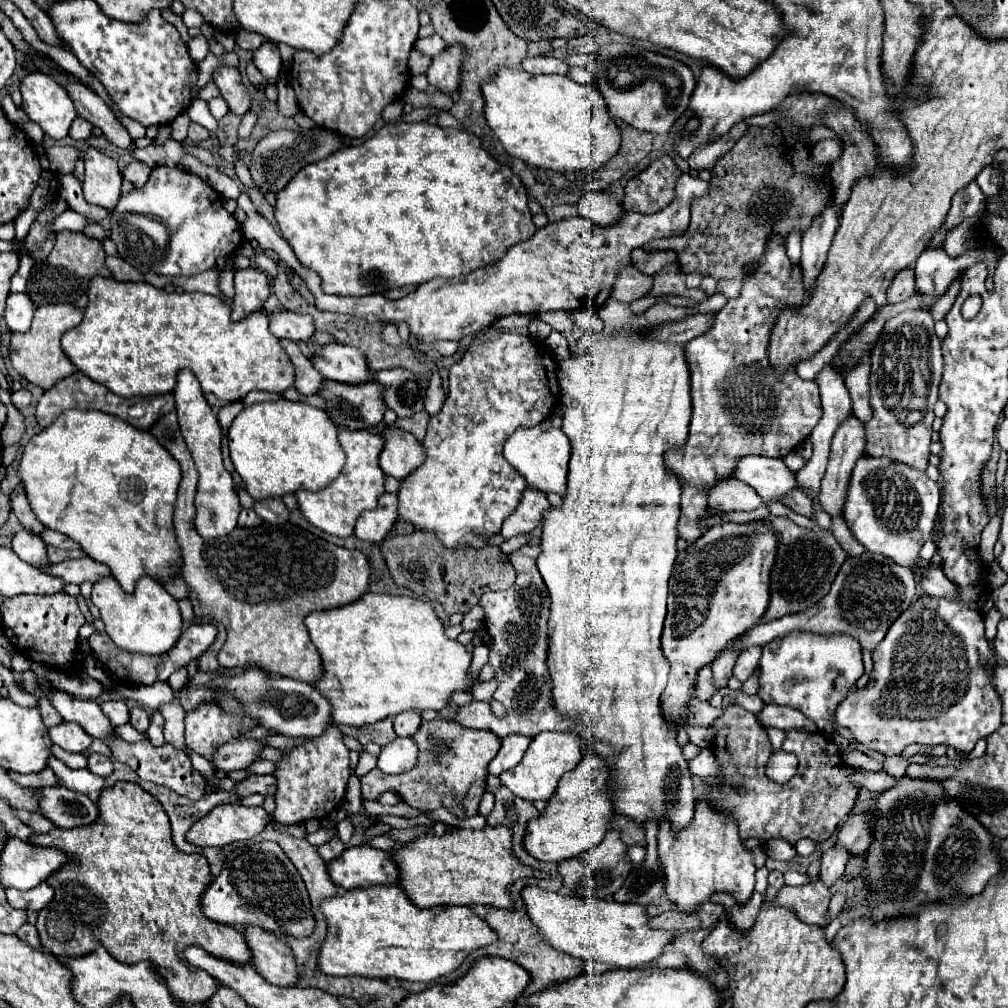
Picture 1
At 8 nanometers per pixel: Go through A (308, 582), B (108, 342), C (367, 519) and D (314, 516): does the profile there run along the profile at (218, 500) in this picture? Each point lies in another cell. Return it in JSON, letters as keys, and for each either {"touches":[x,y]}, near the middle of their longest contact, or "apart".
{"A":{"touches":[196,484]},"B":{"touches":[199,384]},"C":"apart","D":"apart"}

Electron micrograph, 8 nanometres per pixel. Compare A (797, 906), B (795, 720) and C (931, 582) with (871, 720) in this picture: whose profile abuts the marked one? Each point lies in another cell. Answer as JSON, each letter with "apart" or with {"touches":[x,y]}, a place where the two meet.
{"A":"apart","B":"apart","C":{"touches":[944,598]}}

